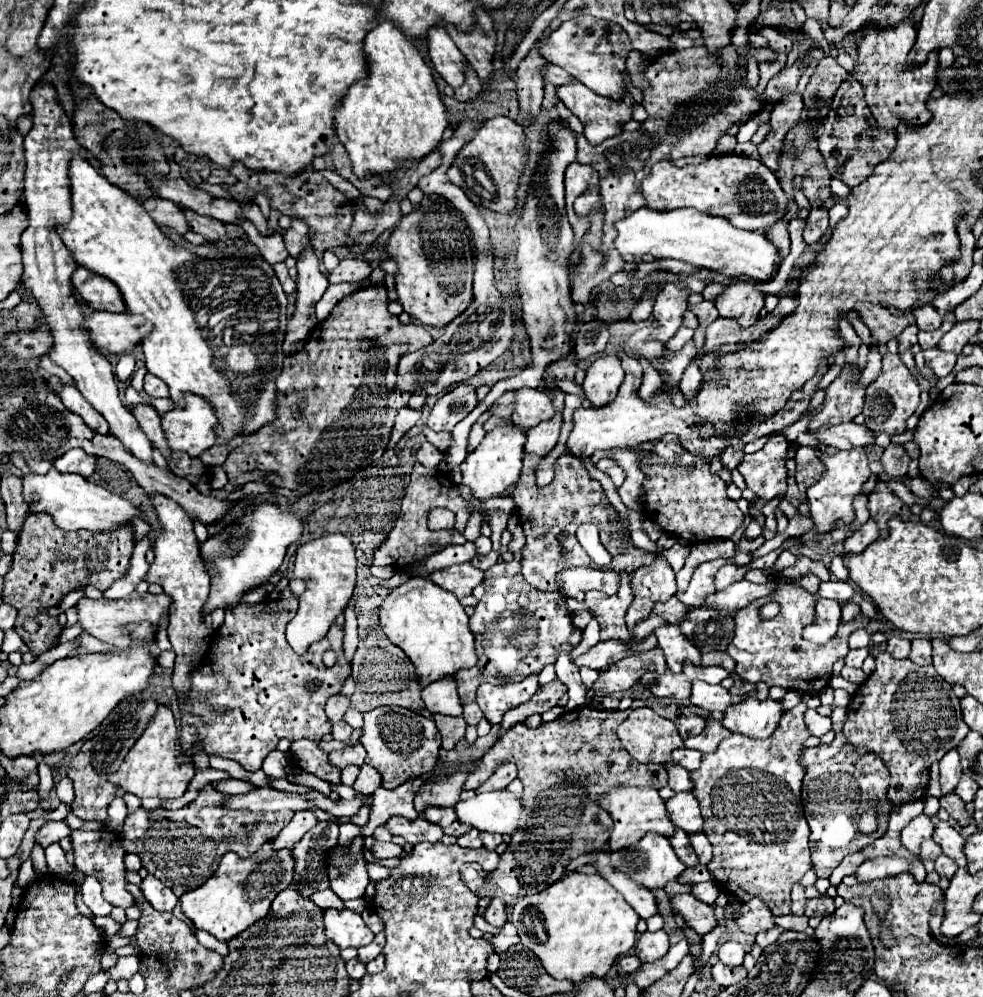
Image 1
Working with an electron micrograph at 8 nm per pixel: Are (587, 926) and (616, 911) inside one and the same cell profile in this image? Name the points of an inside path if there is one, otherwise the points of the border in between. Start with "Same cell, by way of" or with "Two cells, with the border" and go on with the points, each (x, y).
Same cell, by way of (605, 906)

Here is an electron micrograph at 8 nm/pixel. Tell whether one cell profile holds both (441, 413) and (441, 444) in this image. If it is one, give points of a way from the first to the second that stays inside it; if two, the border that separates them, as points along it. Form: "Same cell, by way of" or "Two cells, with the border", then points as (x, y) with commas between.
Two cells, with the border (426, 424), (436, 432), (444, 431), (450, 433)

